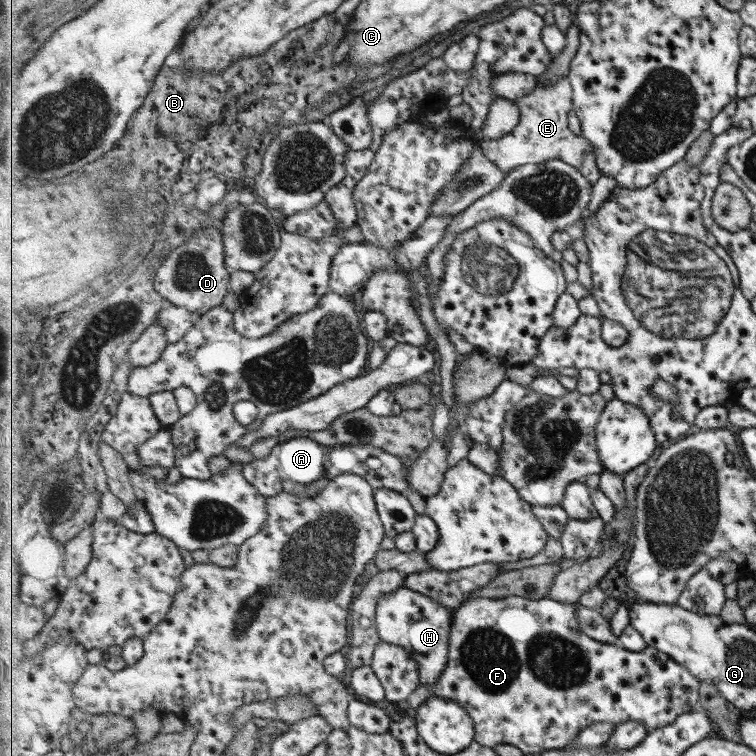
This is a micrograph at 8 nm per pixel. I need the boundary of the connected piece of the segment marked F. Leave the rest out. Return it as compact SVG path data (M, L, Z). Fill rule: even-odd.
M477 596L475 599L465 601L454 611L454 623L450 632L451 649L448 665L445 667L441 678L435 684L423 684L406 700L411 708L417 710L424 702L431 697L441 697L457 701L476 722L476 741L487 747L495 748L498 744L512 744L521 748L525 755L541 755L555 749L563 749L581 731L595 723L610 722L619 724L627 721L642 722L647 730L653 731L673 724L682 714L701 708L699 704L699 683L700 680L690 673L684 666L681 666L674 657L647 647L641 652L633 652L623 648L620 644L607 644L584 633L578 617L579 603L564 603L545 597L541 600L529 600L522 596L508 596L504 599L483 598Z

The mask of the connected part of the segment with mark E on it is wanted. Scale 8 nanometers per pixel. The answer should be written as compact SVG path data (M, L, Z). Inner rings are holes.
M540 75L538 78L536 89L516 102L522 112L519 126L499 140L482 141L481 147L485 156L506 173L527 164L564 160L567 164L580 169L592 183L597 182L602 174L597 164L595 148L569 124L569 113L575 107L574 90L570 79L562 76L555 84L546 84L544 76Z

